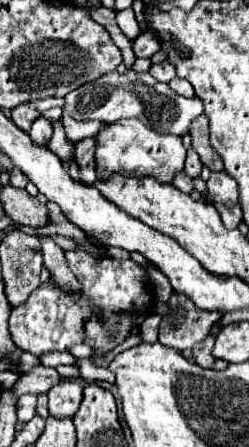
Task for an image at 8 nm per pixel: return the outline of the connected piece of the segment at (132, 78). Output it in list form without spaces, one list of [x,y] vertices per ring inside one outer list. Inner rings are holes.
[[[117,70],[103,74],[101,78],[79,86],[77,90],[69,92],[65,96],[65,110],[75,120],[99,120],[99,122],[117,122],[123,118],[139,118],[147,120],[145,126],[157,130],[159,134],[173,134],[183,136],[189,132],[189,122],[193,118],[203,114],[203,102],[199,98],[185,98],[175,94],[167,84],[157,82],[149,72],[135,72],[127,70],[125,74],[119,74]],[[137,84],[143,84],[137,90]]]

